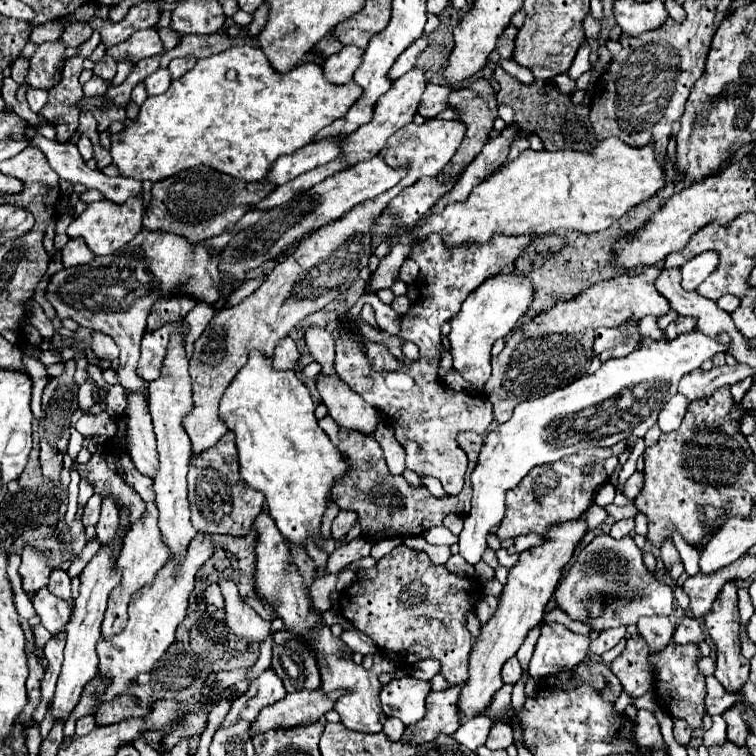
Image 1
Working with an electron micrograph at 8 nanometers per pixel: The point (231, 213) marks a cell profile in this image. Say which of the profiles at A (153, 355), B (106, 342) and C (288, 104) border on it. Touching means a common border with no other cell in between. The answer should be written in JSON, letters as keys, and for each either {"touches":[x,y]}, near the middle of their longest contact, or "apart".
{"A":"apart","B":"apart","C":{"touches":[212,168]}}

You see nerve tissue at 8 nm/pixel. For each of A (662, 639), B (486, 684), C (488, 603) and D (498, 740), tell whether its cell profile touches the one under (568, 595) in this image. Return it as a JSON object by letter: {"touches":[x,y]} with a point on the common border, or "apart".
{"A":{"touches":[651,616]},"B":{"touches":[561,574]},"C":"apart","D":"apart"}

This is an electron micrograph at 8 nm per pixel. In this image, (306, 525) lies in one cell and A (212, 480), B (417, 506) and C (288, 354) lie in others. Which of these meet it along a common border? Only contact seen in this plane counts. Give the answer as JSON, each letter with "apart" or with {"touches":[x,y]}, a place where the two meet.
{"A":{"touches":[239,470]},"B":{"touches":[337,447]},"C":{"touches":[281,369]}}

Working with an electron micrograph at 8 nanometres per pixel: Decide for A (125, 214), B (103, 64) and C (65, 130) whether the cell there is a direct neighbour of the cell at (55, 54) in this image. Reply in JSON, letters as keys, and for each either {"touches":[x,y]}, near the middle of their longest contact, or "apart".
{"A":"apart","B":"apart","C":{"touches":[60,75]}}

